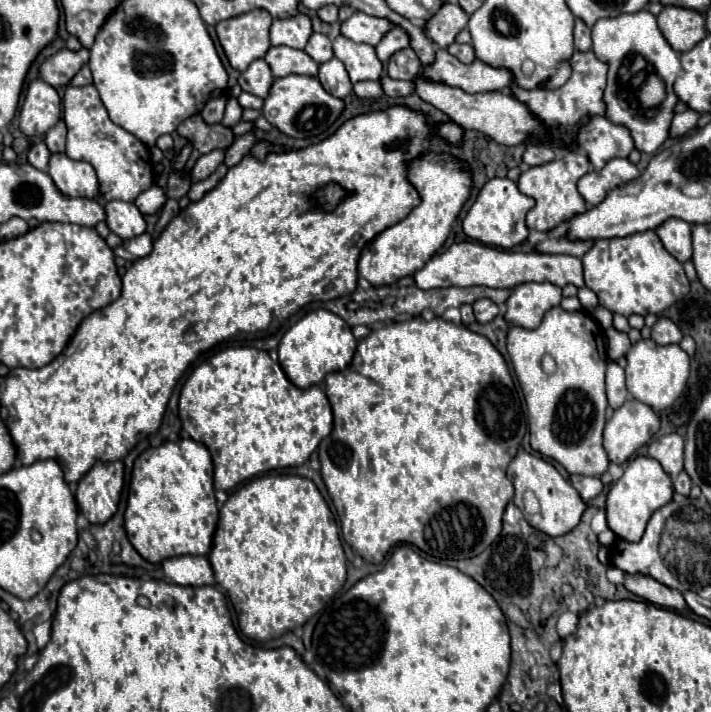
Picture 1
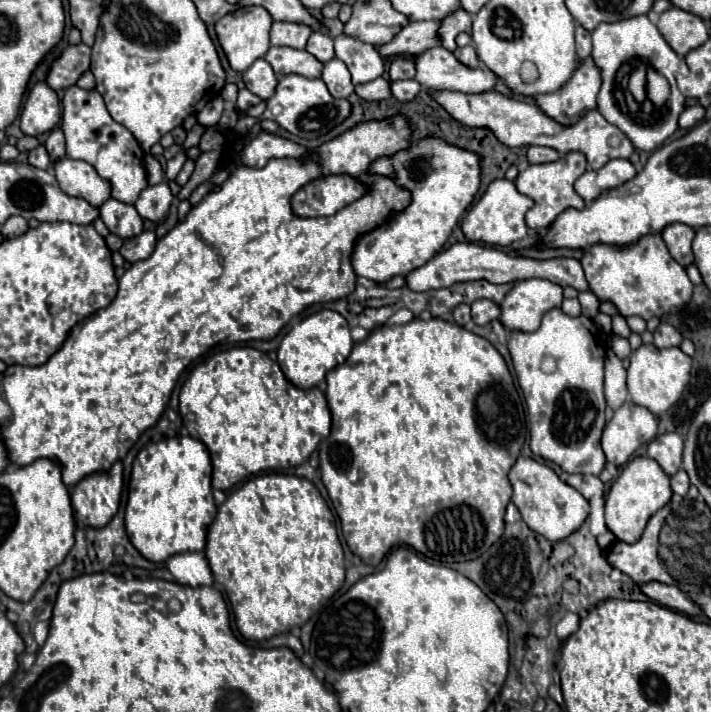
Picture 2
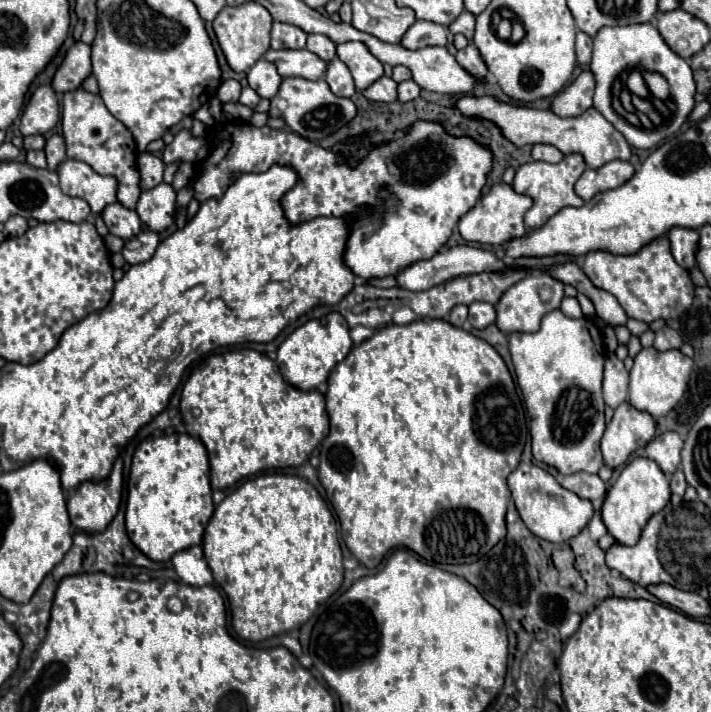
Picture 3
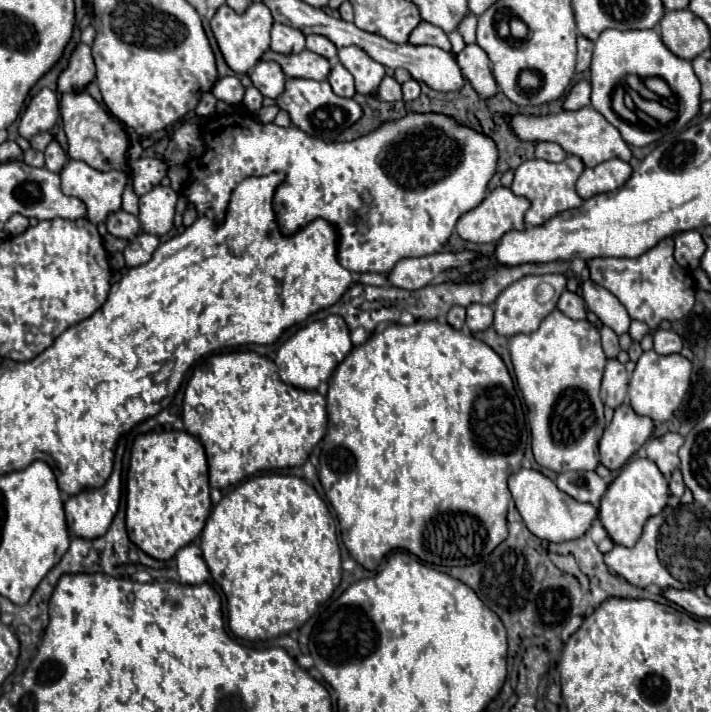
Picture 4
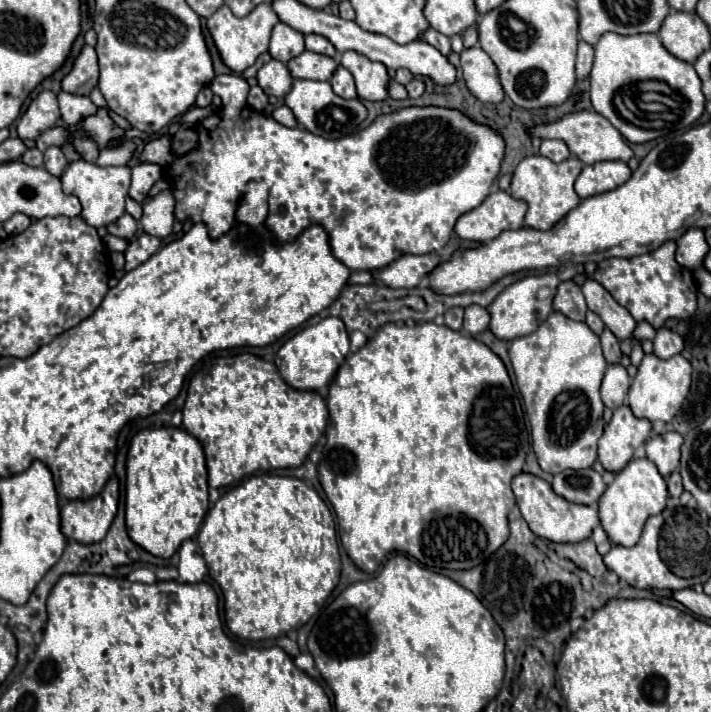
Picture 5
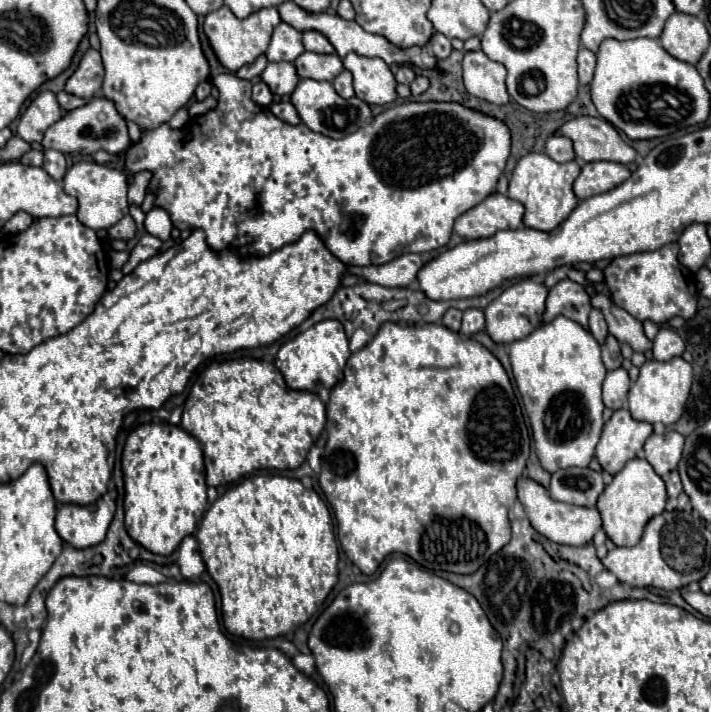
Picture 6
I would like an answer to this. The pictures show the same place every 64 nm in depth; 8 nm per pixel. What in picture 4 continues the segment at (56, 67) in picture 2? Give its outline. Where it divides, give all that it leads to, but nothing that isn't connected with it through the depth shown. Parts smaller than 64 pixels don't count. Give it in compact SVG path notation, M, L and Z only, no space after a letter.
M80 42L72 56L70 62L66 66L66 70L62 70L62 74L58 76L58 92L80 92L86 88L88 82L94 80L94 60L90 54L90 46Z

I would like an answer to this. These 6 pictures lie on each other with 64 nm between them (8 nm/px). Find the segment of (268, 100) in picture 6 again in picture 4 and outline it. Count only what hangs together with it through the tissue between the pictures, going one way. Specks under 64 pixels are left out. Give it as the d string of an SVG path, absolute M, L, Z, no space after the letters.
M250 86L250 88L246 88L246 94L244 94L242 104L244 104L250 112L256 112L256 110L262 108L262 94L260 94L254 86Z

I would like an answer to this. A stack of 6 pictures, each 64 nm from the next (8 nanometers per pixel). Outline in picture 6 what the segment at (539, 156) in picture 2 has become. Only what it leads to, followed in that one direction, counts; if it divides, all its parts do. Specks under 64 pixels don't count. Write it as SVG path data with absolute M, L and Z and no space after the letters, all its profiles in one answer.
M550 136L546 140L546 148L544 152L556 160L556 162L568 162L574 158L574 150L572 150L572 142L564 136Z

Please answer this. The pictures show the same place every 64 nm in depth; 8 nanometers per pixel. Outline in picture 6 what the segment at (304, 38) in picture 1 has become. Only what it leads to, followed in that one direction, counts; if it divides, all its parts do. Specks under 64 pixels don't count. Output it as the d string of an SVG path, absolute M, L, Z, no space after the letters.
M280 22L274 28L270 46L266 50L266 56L270 62L294 62L304 52L302 46L302 34L294 30L290 24Z

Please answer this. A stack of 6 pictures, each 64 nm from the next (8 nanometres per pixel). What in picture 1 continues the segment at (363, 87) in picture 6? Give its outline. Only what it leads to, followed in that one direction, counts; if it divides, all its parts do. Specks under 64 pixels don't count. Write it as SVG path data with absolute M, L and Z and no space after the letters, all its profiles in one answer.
M344 36L334 40L334 56L346 66L352 84L360 80L378 80L382 74L382 62L376 58L374 46L356 44Z

